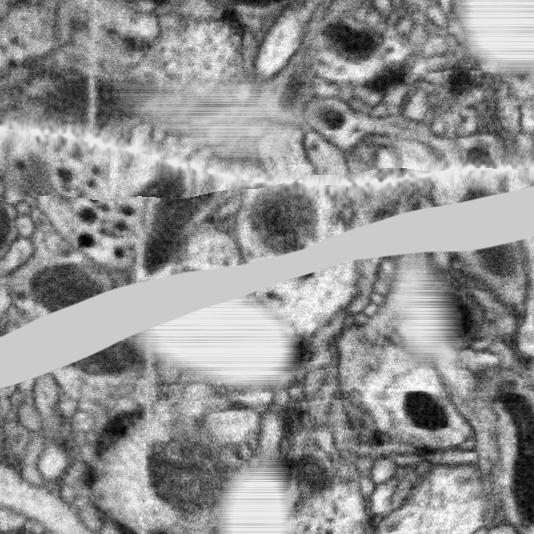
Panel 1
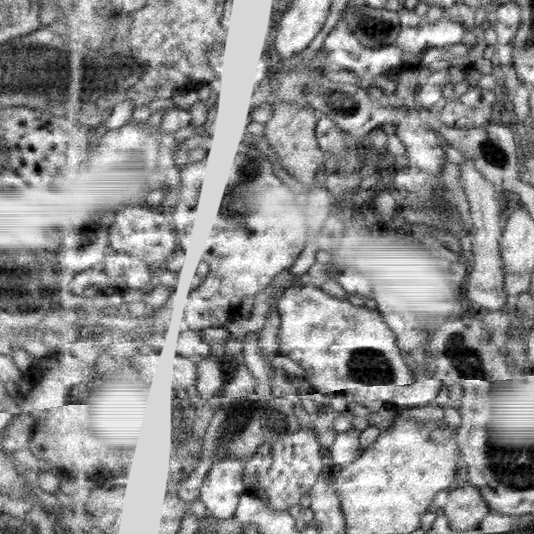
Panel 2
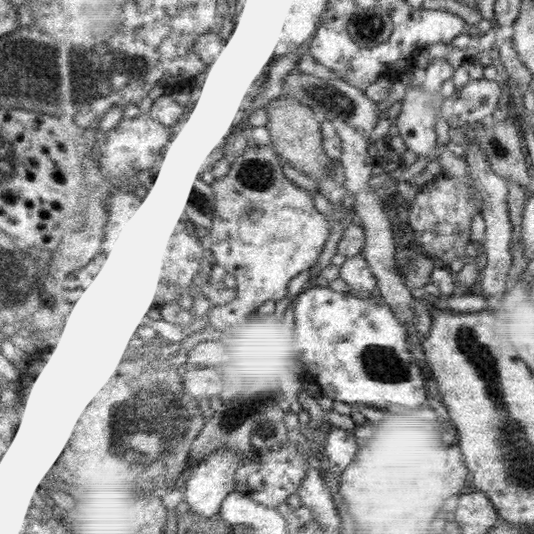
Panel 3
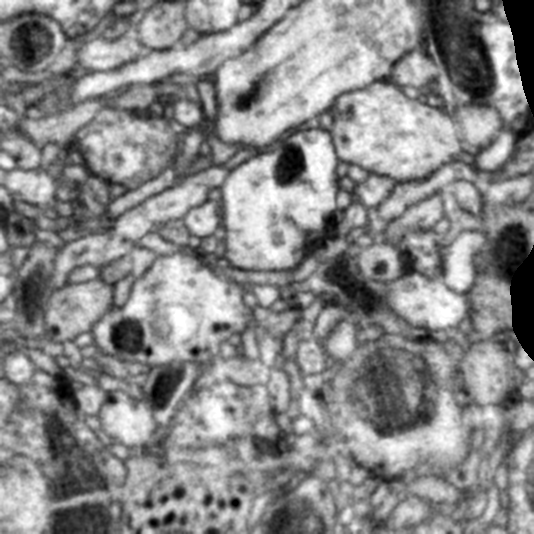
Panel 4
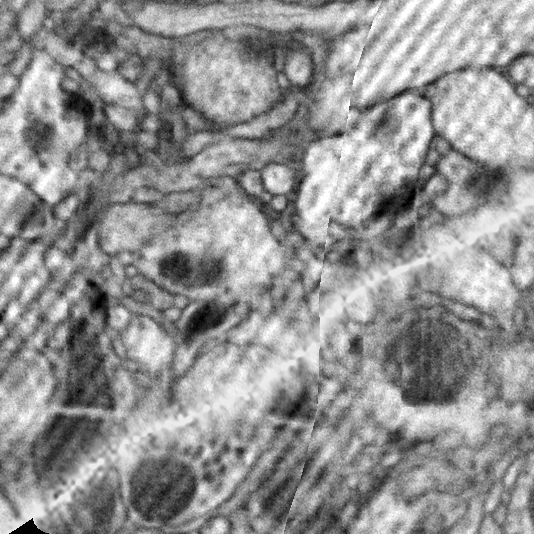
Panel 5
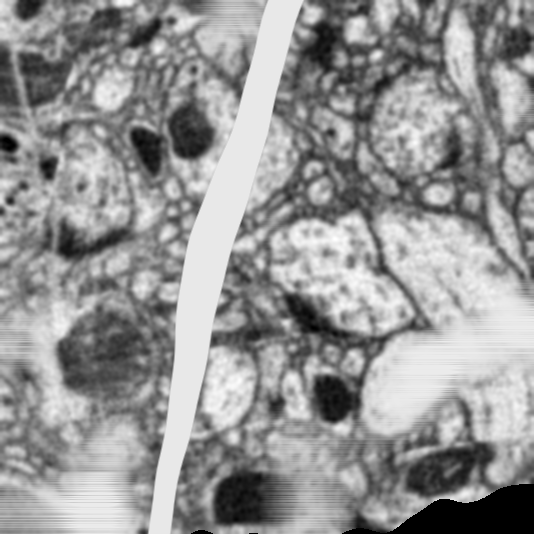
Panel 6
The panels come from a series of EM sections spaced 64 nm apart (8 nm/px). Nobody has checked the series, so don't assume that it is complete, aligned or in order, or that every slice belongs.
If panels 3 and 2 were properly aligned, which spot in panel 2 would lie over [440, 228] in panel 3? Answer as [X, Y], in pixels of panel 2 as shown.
[427, 227]

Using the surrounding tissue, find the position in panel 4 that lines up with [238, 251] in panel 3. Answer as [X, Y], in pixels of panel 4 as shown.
[205, 340]

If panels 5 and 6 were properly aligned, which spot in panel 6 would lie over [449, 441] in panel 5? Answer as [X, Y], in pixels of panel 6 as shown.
[30, 395]

